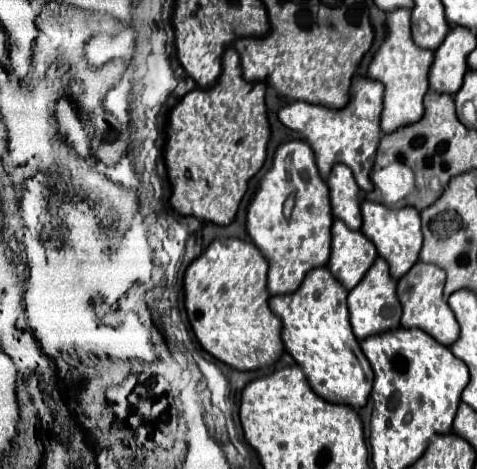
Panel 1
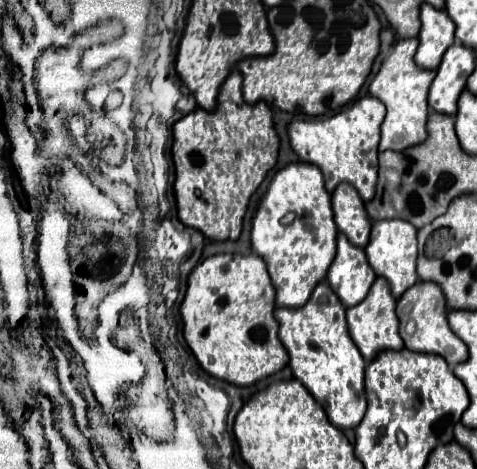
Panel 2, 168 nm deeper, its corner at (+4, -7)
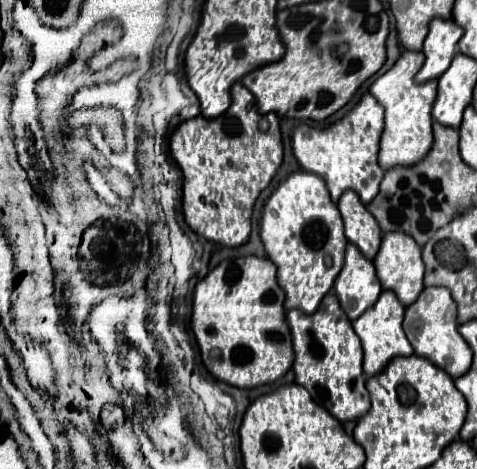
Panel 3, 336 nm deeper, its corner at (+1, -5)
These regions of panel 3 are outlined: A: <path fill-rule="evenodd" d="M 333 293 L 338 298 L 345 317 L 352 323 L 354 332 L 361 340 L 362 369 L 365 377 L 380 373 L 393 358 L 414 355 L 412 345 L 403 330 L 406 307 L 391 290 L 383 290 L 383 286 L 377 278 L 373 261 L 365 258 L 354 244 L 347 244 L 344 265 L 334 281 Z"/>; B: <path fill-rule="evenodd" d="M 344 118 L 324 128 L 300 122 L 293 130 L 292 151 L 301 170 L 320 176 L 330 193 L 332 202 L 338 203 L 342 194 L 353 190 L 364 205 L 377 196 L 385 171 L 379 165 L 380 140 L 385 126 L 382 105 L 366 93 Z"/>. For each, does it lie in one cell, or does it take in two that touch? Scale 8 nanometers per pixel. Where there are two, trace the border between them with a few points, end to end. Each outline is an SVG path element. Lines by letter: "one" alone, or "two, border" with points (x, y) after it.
A: two, border (383, 290), (375, 304), (351, 322)
B: one

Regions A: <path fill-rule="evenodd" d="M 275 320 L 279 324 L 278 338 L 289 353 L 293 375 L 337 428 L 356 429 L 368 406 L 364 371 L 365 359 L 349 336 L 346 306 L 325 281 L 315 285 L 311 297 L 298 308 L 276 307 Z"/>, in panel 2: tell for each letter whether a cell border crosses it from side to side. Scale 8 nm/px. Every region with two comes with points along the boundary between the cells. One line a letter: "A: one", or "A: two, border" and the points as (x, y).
A: one

